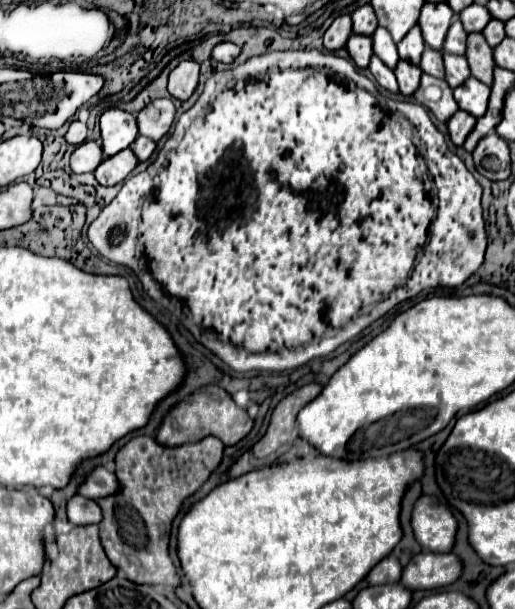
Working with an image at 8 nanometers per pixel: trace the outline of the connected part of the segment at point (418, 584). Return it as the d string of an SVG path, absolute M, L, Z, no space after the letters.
M421 552L409 566L405 566L401 584L411 590L433 590L443 588L459 580L463 574L463 560L453 552Z

